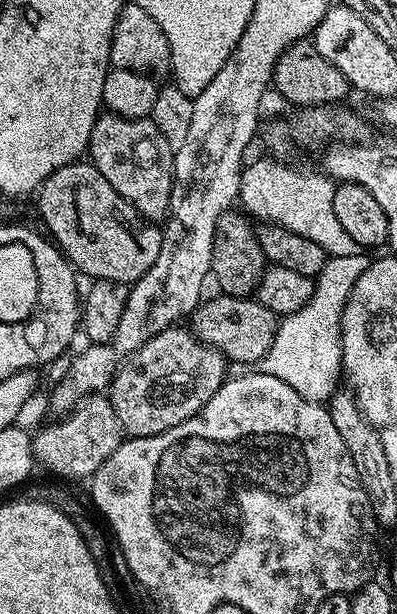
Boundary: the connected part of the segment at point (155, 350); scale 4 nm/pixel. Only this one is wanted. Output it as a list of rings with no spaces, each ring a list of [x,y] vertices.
[[[174,324],[151,336],[143,348],[118,365],[107,387],[109,403],[115,408],[122,431],[131,438],[146,438],[195,416],[215,396],[227,377],[227,360],[215,348],[203,344],[192,329]]]

